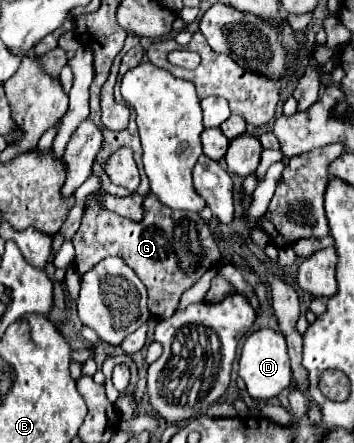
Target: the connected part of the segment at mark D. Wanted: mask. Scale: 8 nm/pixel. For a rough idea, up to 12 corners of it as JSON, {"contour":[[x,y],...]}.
{"contour":[[279,330],[249,334],[239,376],[255,400],[291,386]]}

